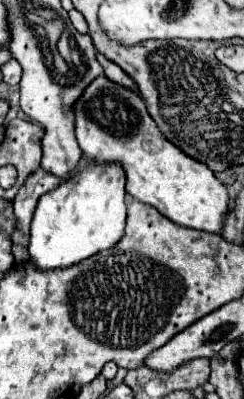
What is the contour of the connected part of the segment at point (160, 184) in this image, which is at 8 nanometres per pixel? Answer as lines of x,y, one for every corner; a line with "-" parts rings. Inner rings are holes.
102,74
86,86
72,110
82,154
90,162
120,164
126,172
126,192
132,198
154,206
162,216
180,226
220,232
224,214
228,212
224,184
206,164
196,162
164,138
136,90
120,86

